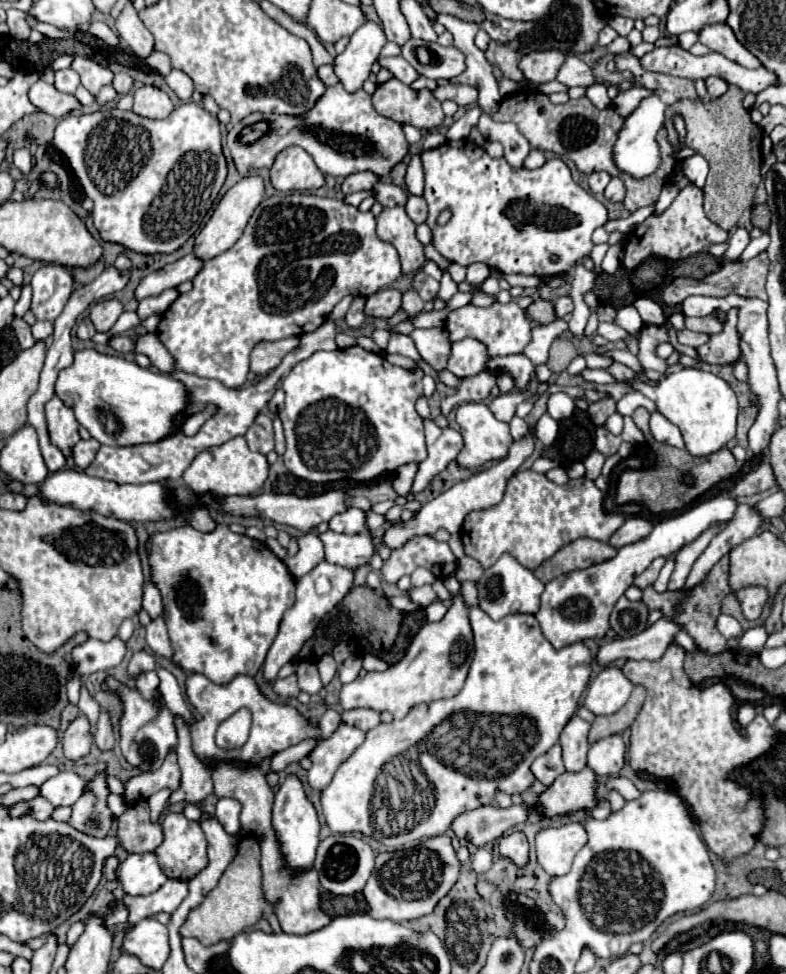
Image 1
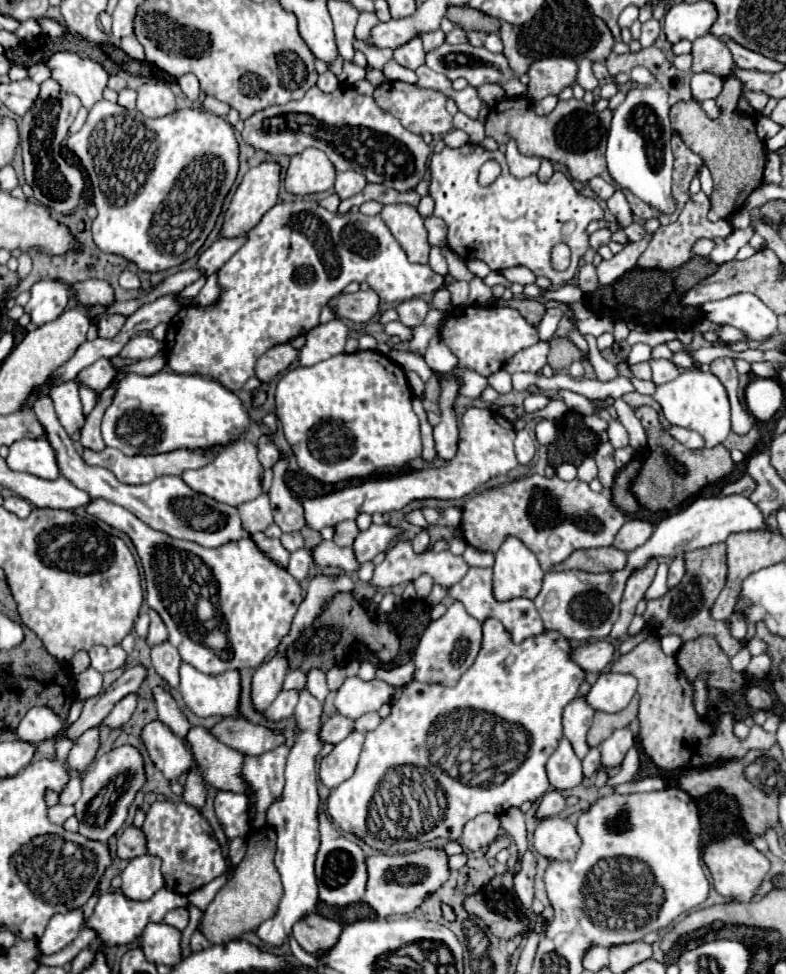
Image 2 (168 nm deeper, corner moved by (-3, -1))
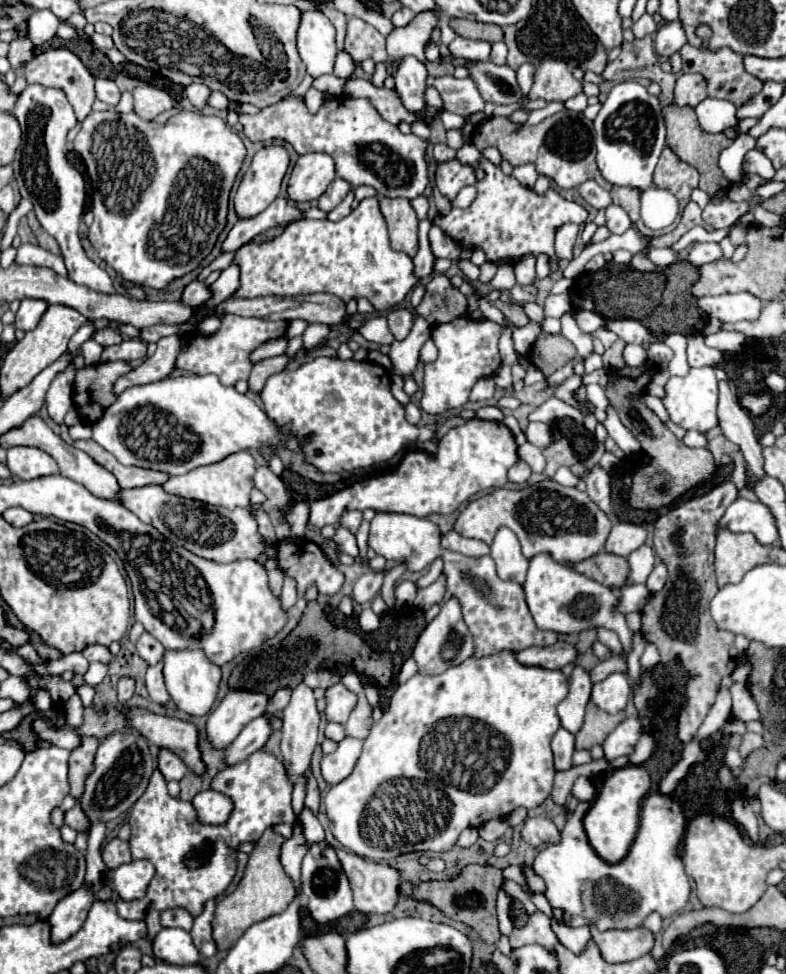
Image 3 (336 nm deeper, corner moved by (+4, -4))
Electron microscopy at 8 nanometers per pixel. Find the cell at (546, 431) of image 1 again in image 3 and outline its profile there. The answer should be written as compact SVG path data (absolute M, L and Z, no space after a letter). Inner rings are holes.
M529 422L527 430L525 430L525 436L537 448L547 448L551 444L551 428L543 422Z

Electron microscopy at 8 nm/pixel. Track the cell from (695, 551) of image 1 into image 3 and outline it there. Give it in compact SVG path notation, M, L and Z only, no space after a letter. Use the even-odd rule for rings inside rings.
M659 562L659 564L653 568L653 572L649 574L645 586L647 586L649 592L659 592L659 590L665 586L665 582L667 582L667 568L665 568L663 562Z

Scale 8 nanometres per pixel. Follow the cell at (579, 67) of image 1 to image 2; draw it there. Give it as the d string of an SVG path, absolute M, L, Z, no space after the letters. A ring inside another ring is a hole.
M582 59L578 63L578 75L576 75L576 83L584 89L584 91L594 91L598 87L598 79L592 73L592 61Z

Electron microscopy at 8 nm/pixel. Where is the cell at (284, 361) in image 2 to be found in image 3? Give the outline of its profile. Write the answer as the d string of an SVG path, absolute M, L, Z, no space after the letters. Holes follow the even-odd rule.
M285 354L275 356L275 358L265 358L265 360L257 362L253 366L251 376L249 376L249 390L251 392L261 392L265 382L267 382L267 378L277 374L277 372L281 372L281 370L285 370L287 362L289 362L289 356L285 356Z

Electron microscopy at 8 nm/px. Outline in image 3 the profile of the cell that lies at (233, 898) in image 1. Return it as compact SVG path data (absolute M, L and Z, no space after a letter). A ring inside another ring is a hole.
M267 828L265 834L259 838L255 850L249 856L243 880L239 882L237 890L233 894L225 896L217 904L215 920L213 920L213 938L221 952L229 950L249 926L253 926L255 922L261 922L273 914L285 912L285 908L293 902L297 888L293 886L293 880L289 880L289 876L285 874L283 864L279 860L283 842L285 842L285 838L281 834L277 834L273 828Z

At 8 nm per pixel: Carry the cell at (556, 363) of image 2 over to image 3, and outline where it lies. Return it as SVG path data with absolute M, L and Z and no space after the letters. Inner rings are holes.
M541 334L537 336L531 352L529 362L537 366L545 376L559 370L563 364L573 360L577 356L575 346L557 334Z

